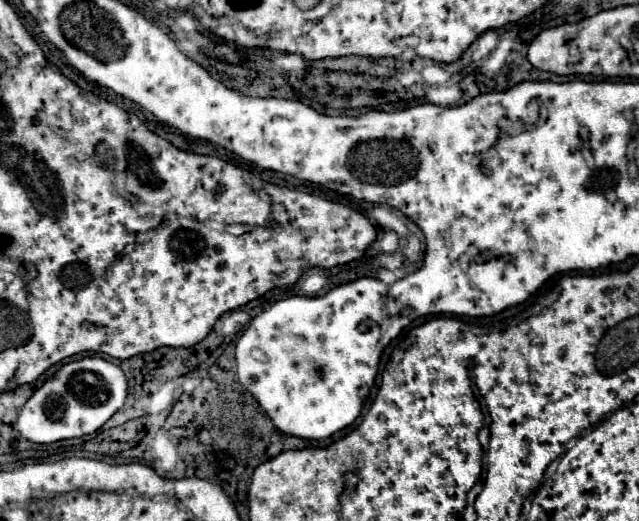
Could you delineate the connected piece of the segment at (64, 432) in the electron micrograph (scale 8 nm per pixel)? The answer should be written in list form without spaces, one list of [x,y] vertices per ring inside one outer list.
[[[84,357],[70,361],[46,381],[28,399],[16,421],[22,437],[34,443],[54,443],[62,439],[82,437],[98,431],[126,401],[128,383],[122,369],[102,357]]]

